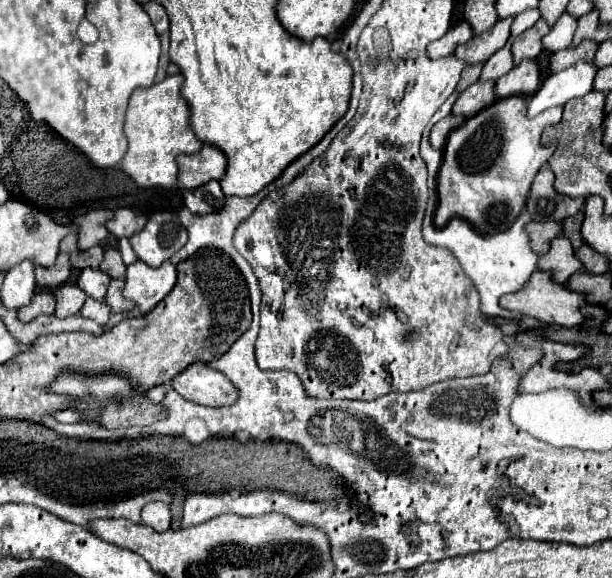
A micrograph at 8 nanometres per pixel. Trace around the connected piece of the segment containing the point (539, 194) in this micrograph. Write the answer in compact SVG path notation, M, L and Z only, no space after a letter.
M544 165L532 185L532 191L528 195L526 209L532 217L532 221L546 223L546 221L562 221L566 217L572 217L578 213L578 209L584 205L584 199L570 199L566 195L560 195L554 191L554 173L548 165Z

